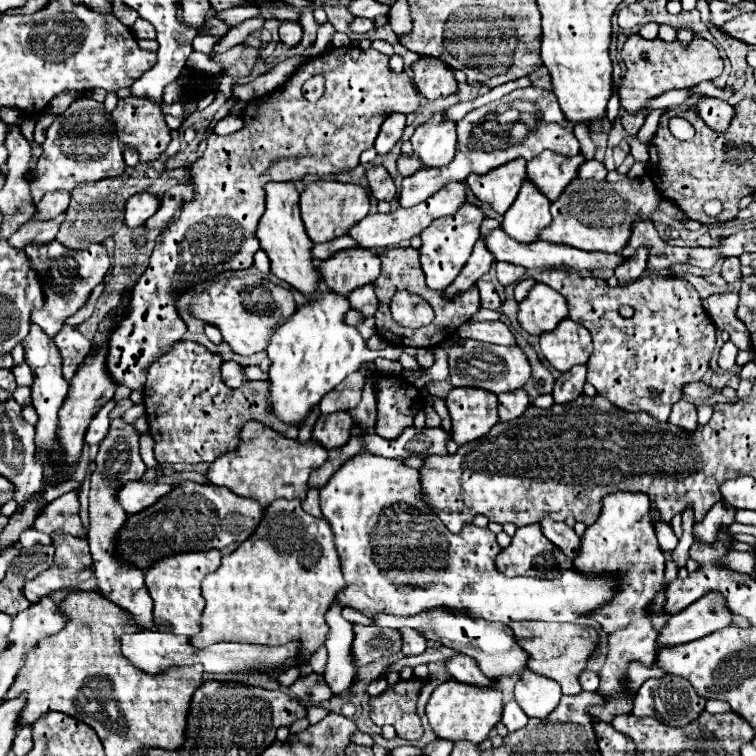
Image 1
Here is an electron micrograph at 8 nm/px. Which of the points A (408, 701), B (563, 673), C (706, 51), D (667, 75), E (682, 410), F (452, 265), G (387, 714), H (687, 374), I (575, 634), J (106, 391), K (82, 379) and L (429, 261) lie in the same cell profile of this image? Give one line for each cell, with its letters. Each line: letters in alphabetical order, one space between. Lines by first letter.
A G
B I
C D
E
F L
H
J K

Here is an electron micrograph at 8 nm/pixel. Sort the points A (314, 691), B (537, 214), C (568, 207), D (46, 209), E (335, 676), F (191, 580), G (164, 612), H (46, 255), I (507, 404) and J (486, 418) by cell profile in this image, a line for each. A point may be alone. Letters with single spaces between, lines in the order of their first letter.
A
B
C
D
E
F G
H
I
J

